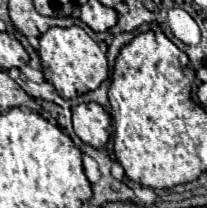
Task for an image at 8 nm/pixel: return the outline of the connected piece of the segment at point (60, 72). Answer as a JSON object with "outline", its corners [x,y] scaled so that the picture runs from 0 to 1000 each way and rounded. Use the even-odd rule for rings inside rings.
{"outline":[[[386,125],[242,135],[193,173],[184,231],[213,375],[271,423],[300,471],[367,471],[464,433],[522,375],[522,288],[483,221]]]}

